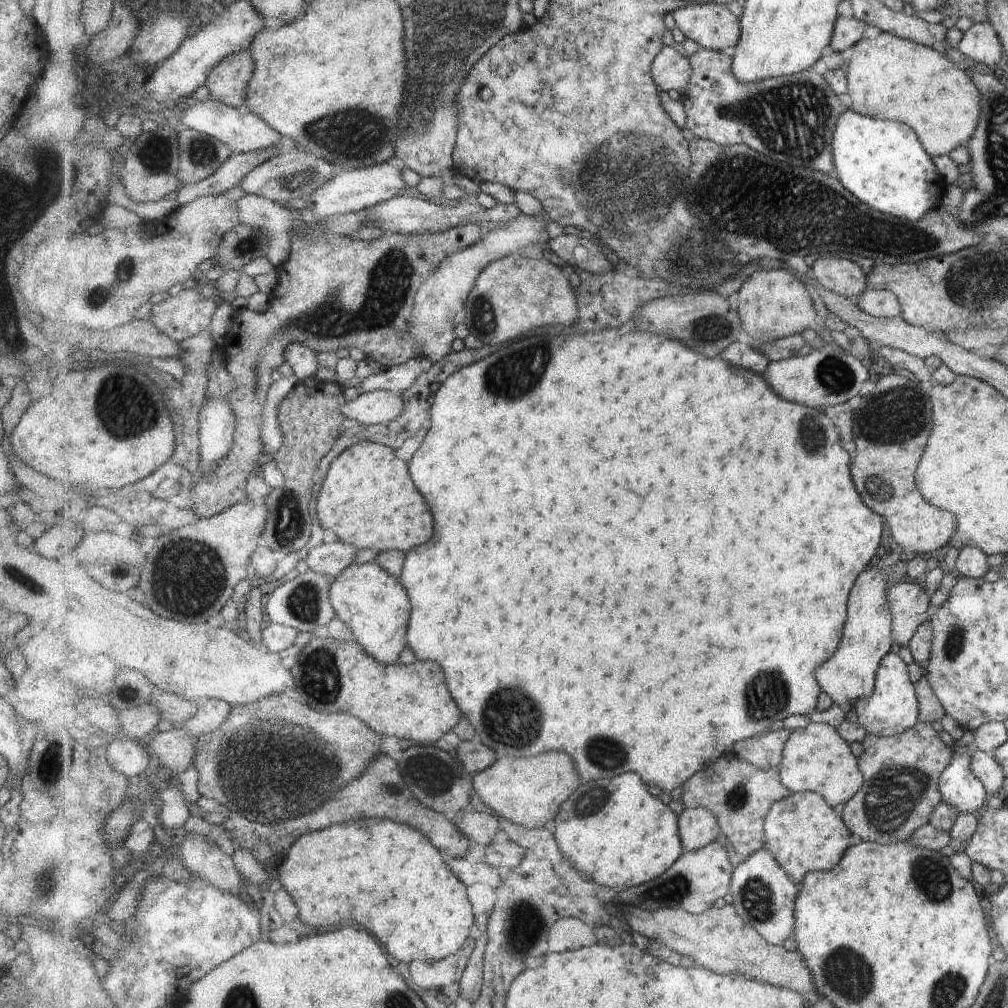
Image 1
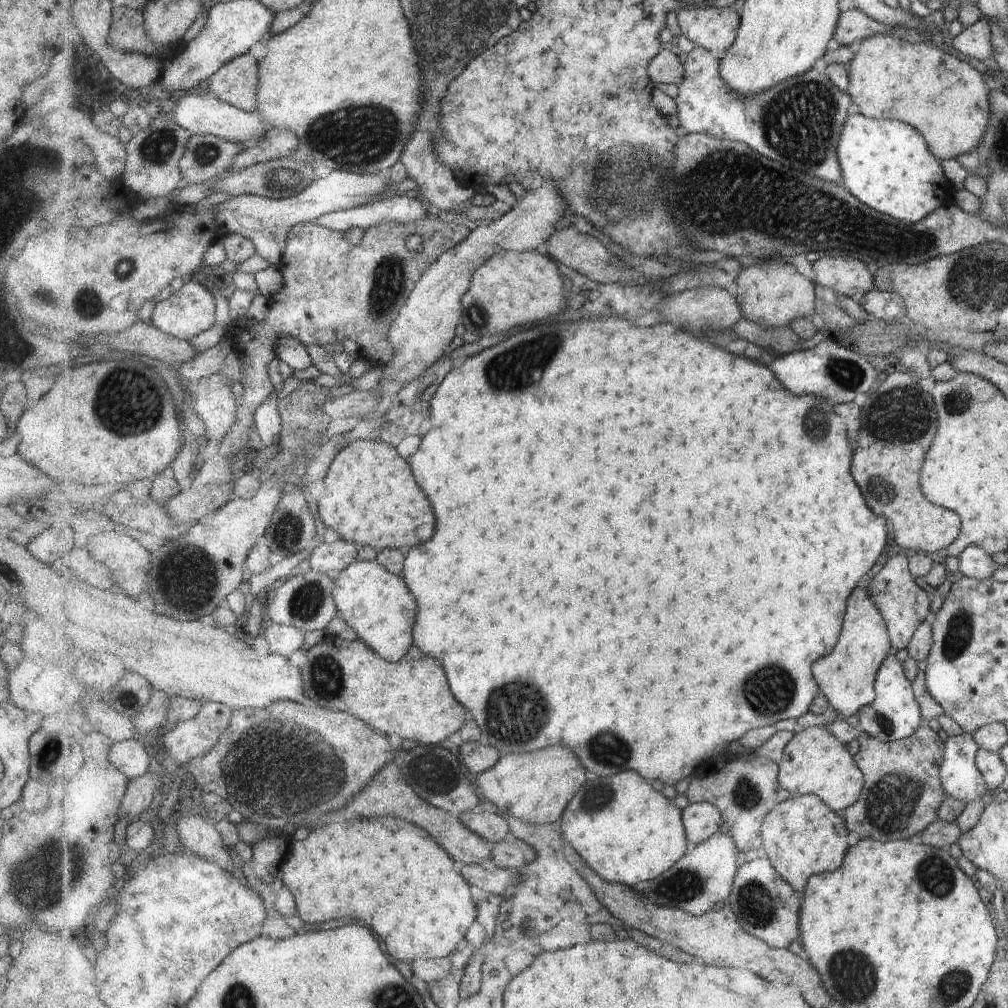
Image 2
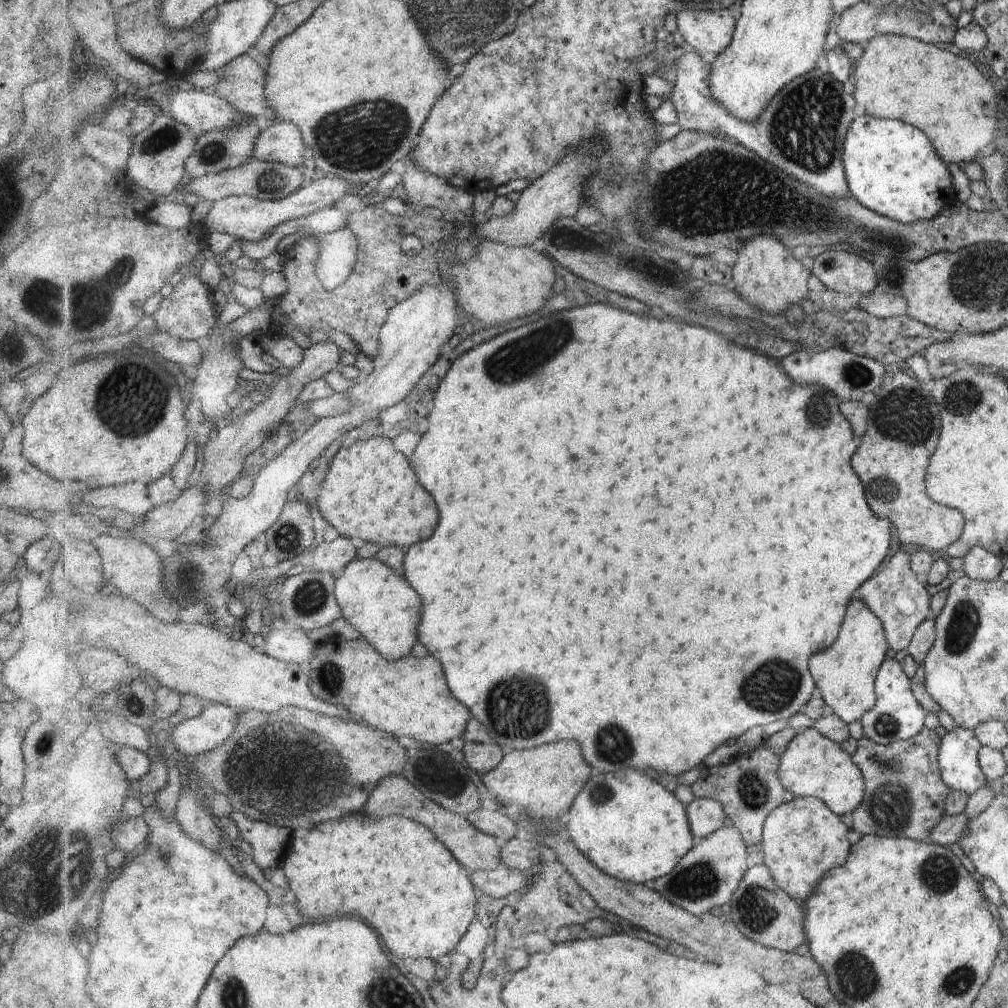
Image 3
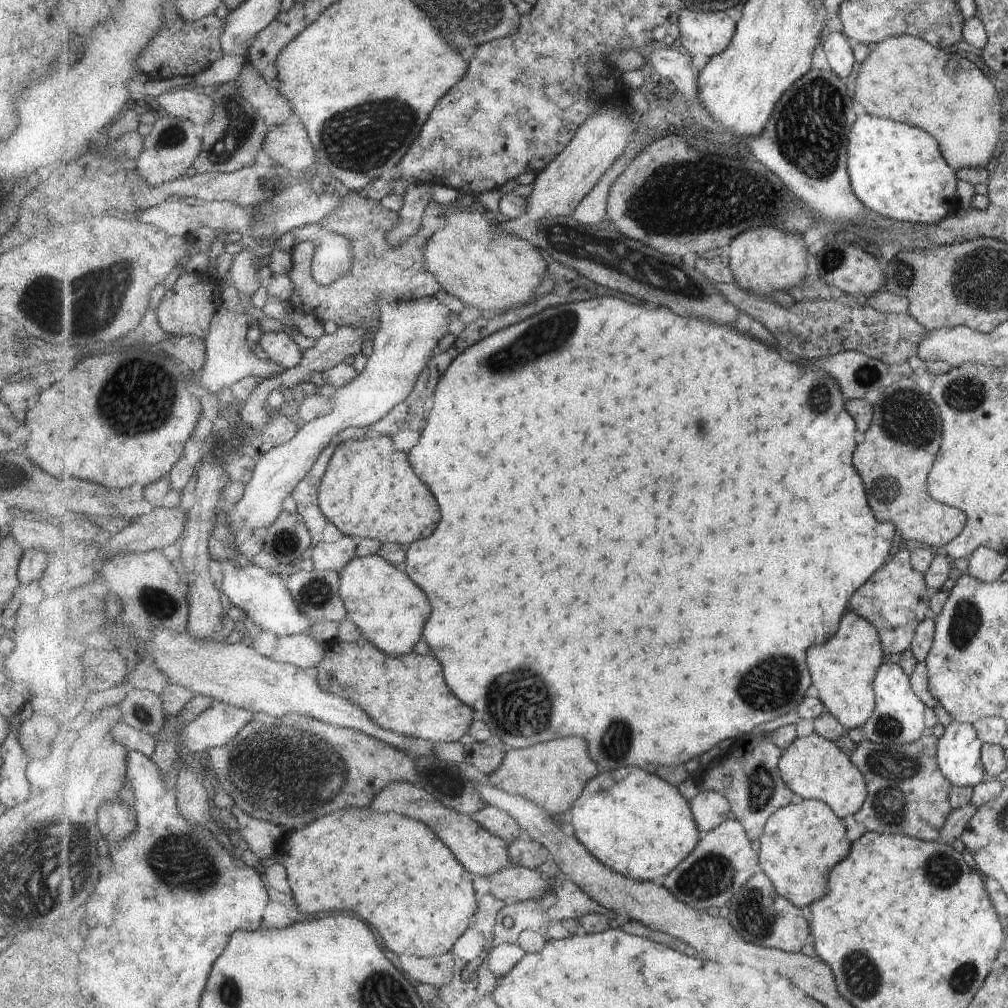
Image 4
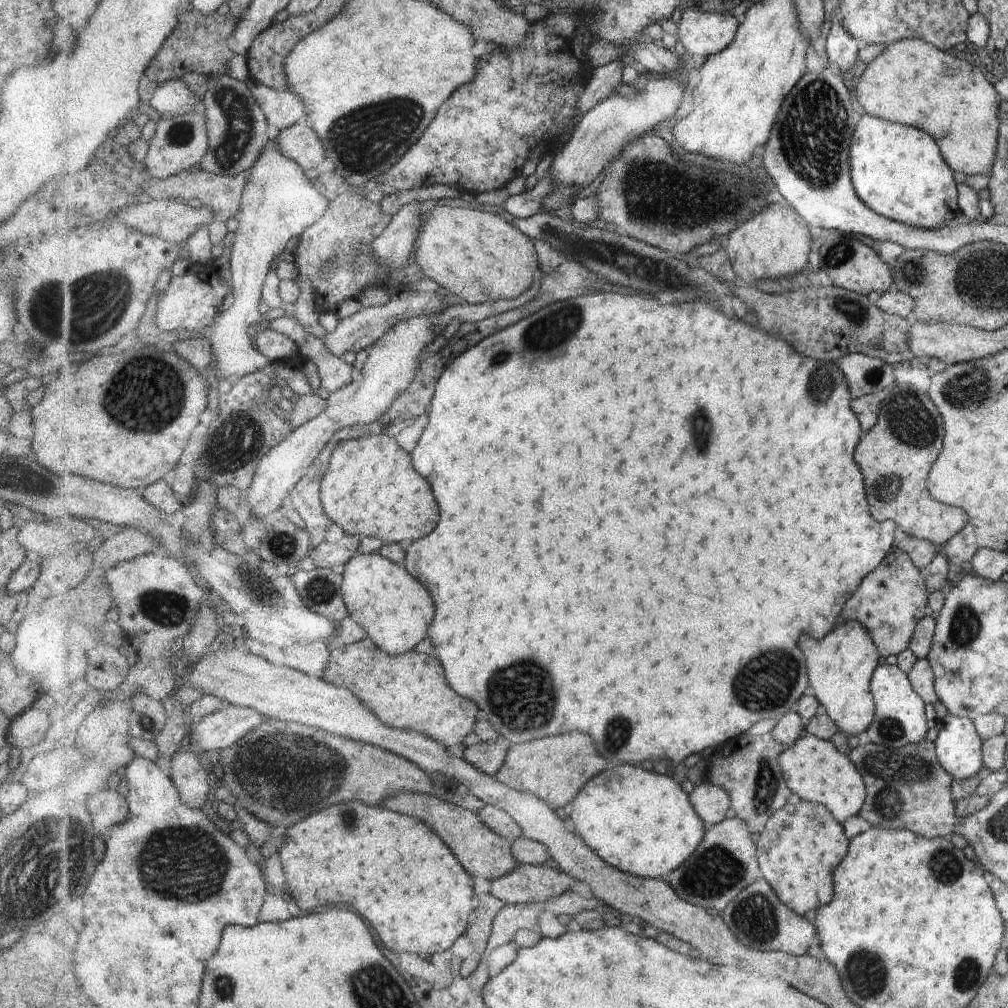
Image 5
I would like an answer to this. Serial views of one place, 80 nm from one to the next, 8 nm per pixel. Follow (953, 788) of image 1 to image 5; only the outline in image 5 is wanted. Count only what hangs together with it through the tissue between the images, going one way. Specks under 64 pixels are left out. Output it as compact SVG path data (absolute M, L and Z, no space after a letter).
M948 714L943 720L937 720L934 727L937 729L937 736L933 742L934 753L941 768L952 780L959 781L975 777L982 765L981 739L977 736L972 721Z

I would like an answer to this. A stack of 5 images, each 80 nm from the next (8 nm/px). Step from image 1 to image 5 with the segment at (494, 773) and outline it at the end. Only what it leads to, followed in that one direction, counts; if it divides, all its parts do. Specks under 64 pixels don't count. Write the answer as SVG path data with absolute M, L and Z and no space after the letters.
M571 732L510 746L505 764L494 777L513 790L534 794L557 810L573 802L583 786L605 770L607 760L597 752L593 738L581 732Z

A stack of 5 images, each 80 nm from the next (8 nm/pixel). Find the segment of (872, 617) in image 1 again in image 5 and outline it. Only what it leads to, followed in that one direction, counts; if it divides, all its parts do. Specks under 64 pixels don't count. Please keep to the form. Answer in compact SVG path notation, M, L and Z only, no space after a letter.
M851 619L843 620L824 639L814 639L807 635L807 638L803 638L803 646L801 647L806 654L810 685L814 689L815 696L822 704L822 710L827 712L838 724L843 733L847 733L848 736L857 736L874 720L874 702L870 693L870 680L873 669L878 666L879 654L866 628L860 622Z

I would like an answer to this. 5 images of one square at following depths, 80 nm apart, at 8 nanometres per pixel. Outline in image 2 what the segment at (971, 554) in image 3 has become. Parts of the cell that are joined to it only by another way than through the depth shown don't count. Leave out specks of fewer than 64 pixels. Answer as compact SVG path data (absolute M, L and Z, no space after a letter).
M969 545L957 556L958 571L962 576L974 578L975 580L989 579L991 573L999 567L990 555L980 546Z

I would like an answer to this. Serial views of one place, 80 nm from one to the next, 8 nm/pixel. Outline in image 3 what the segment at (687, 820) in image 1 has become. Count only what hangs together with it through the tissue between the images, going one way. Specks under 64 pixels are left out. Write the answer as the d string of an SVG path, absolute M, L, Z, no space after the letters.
M700 795L686 809L692 833L698 841L725 827L727 822L723 804L713 798Z

